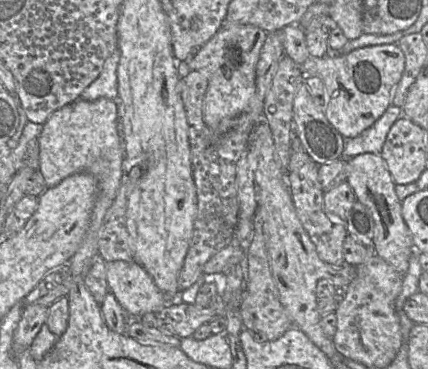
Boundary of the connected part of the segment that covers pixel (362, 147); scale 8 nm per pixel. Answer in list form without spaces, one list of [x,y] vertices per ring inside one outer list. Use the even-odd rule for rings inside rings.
[[[390,105],[371,127],[355,138],[345,139],[342,159],[350,160],[364,153],[380,155],[389,130],[401,116],[403,108]]]

